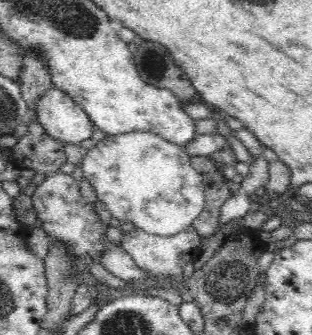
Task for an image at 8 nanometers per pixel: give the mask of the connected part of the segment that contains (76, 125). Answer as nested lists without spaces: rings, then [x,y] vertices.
[[[53,85],[37,101],[37,120],[56,141],[80,145],[92,137],[93,121],[66,92]]]

